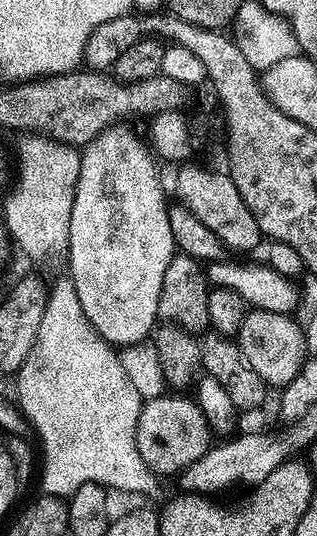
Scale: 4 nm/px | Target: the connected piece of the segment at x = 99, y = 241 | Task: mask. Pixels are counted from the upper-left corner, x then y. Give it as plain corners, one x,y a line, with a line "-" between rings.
127,122
104,129
81,152
81,174
73,198
73,214
69,222
67,252
71,256
69,278
81,298
85,318
112,346
141,343
155,332
159,320
161,278
177,249
170,229
169,201
163,197
163,180
159,177
156,157

